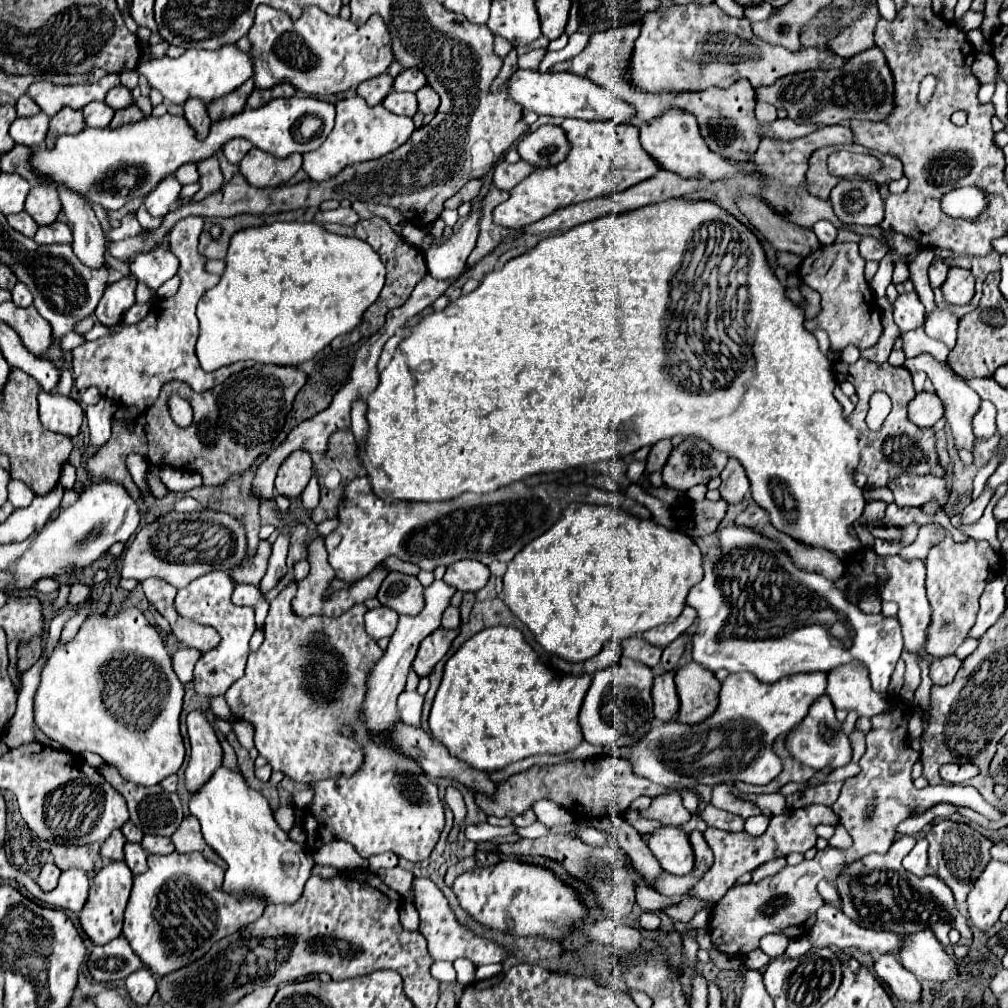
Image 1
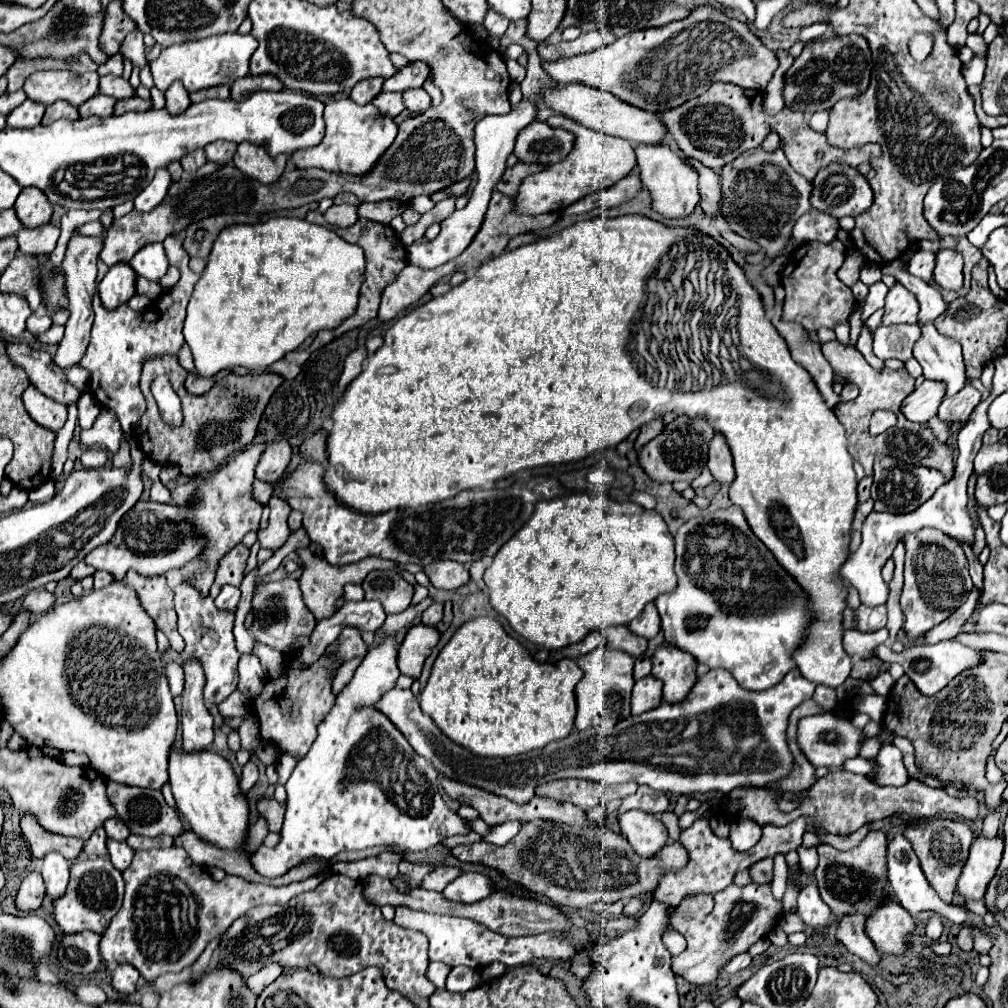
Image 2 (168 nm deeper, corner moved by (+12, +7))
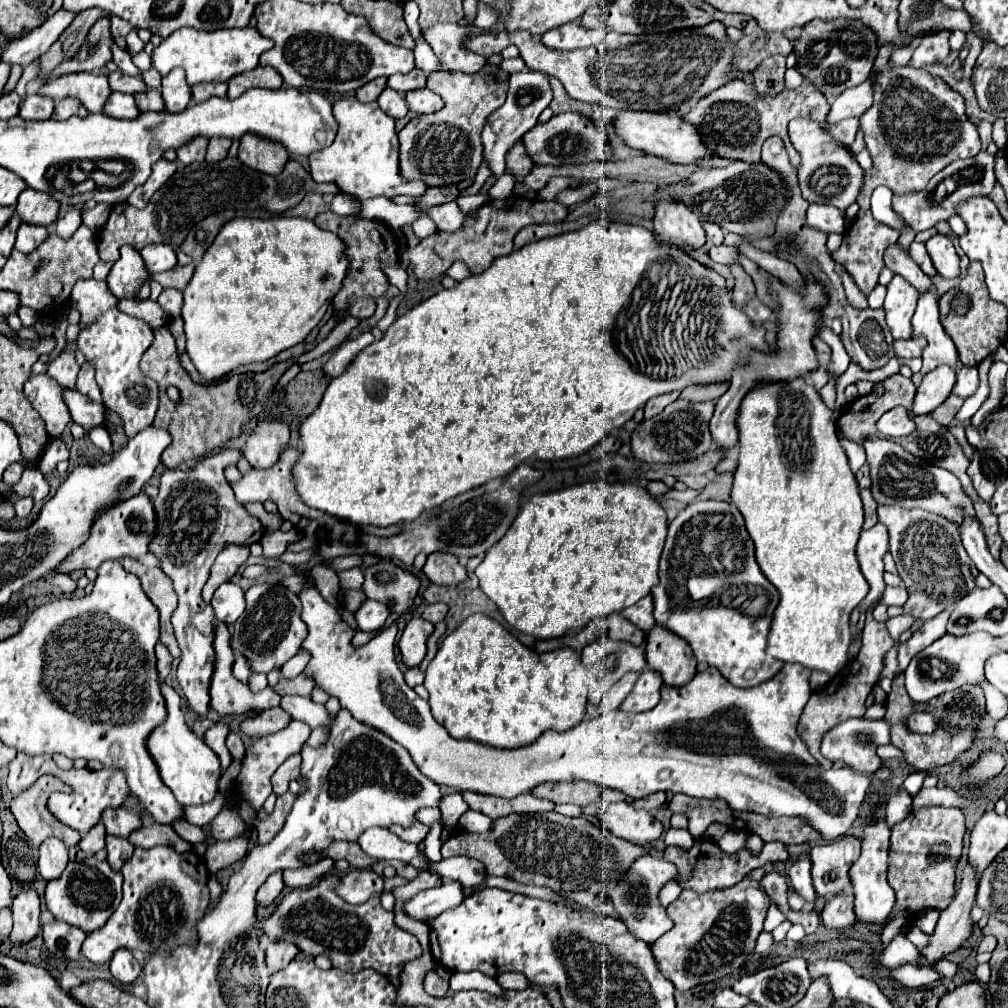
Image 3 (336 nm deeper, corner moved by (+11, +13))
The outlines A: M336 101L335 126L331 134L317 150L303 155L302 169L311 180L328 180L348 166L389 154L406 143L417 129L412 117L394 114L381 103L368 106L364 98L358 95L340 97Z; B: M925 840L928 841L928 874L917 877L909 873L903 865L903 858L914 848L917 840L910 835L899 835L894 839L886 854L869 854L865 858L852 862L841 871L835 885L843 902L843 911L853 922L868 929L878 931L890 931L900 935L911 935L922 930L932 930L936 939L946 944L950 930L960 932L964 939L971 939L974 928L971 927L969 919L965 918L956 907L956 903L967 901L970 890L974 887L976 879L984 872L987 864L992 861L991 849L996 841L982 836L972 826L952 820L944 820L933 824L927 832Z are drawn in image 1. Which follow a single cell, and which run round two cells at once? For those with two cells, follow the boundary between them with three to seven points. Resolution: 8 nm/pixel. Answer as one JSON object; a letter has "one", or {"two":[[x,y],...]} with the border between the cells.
{"A":"one","B":{"two":[[928,872],[939,877],[951,889],[952,897],[957,902]]}}

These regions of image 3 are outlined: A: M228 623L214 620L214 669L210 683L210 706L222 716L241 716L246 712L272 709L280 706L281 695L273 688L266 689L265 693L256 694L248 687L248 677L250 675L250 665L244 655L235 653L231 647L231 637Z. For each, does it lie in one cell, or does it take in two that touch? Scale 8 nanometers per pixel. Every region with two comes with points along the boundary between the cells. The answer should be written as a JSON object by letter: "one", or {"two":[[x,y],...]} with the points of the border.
{"A":{"two":[[235,653],[232,672],[237,678],[247,684]]}}

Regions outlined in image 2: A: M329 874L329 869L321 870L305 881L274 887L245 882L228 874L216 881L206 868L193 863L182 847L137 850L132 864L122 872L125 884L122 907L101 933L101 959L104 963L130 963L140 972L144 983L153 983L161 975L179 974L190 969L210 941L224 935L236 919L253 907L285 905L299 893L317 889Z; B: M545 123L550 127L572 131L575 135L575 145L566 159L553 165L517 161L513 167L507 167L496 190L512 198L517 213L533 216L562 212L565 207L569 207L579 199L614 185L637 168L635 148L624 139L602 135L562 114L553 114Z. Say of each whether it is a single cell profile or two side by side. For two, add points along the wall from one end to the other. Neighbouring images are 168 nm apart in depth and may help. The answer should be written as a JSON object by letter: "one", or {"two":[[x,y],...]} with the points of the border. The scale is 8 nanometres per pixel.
{"A":"one","B":{"two":[[547,166],[539,172],[530,174],[517,188],[513,200]]}}

